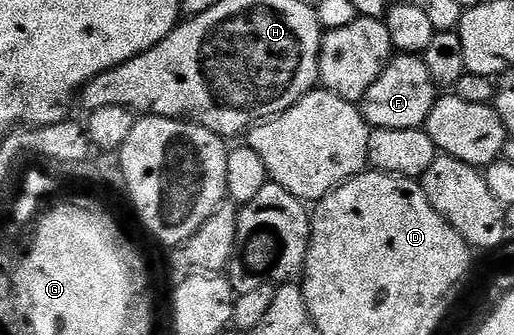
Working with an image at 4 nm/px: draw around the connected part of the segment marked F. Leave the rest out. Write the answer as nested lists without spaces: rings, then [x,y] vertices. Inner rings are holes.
[[[396,55],[378,75],[378,83],[366,91],[362,112],[372,129],[419,129],[427,126],[437,96],[438,86],[424,60],[416,55]]]

